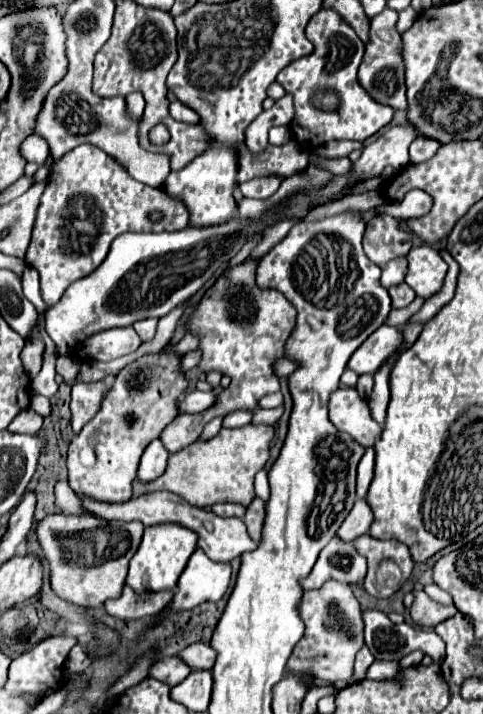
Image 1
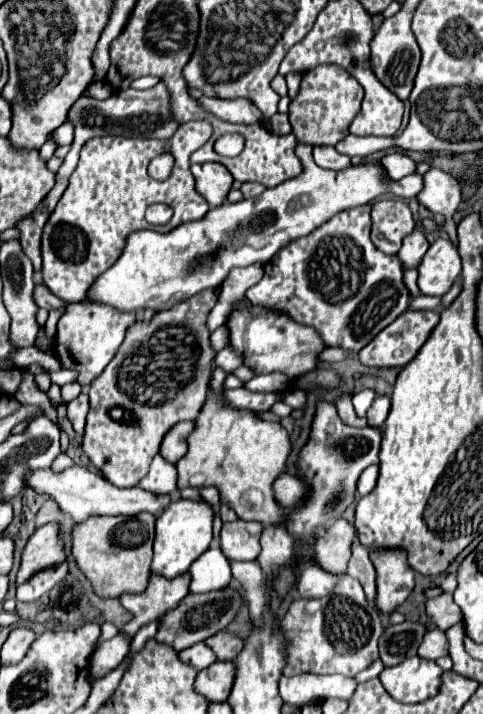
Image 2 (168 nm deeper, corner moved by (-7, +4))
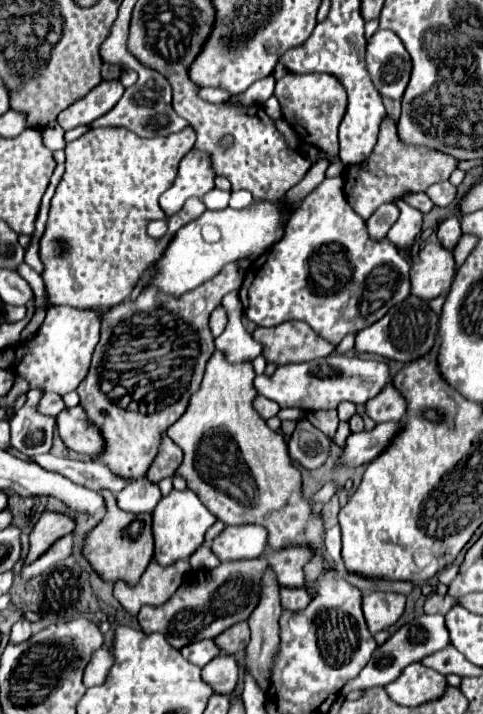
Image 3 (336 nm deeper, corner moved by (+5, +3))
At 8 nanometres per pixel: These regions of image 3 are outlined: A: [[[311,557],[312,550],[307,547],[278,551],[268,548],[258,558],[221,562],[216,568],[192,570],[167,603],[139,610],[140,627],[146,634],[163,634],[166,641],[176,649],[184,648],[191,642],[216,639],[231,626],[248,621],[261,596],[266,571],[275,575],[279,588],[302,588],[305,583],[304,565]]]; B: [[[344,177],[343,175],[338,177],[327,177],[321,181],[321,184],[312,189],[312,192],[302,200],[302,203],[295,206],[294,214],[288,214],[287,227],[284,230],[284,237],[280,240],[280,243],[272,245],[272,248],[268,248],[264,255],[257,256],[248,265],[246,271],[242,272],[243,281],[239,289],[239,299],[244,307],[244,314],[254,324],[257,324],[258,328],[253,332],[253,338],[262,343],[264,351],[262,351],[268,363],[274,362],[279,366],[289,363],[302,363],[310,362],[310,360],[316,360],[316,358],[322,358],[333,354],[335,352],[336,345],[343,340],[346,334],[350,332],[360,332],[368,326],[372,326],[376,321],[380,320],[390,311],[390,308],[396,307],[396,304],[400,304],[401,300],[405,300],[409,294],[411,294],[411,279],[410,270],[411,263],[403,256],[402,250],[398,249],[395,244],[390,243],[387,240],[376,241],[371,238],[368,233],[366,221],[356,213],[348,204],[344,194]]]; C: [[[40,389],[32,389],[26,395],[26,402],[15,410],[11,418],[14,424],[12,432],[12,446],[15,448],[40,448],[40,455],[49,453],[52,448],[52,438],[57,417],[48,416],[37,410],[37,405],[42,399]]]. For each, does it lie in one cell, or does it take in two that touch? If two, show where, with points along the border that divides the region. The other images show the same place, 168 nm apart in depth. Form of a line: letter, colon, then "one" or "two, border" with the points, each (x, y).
A: one
B: two, border (258, 327), (278, 325), (288, 320), (302, 320), (318, 335), (335, 345)
C: one

